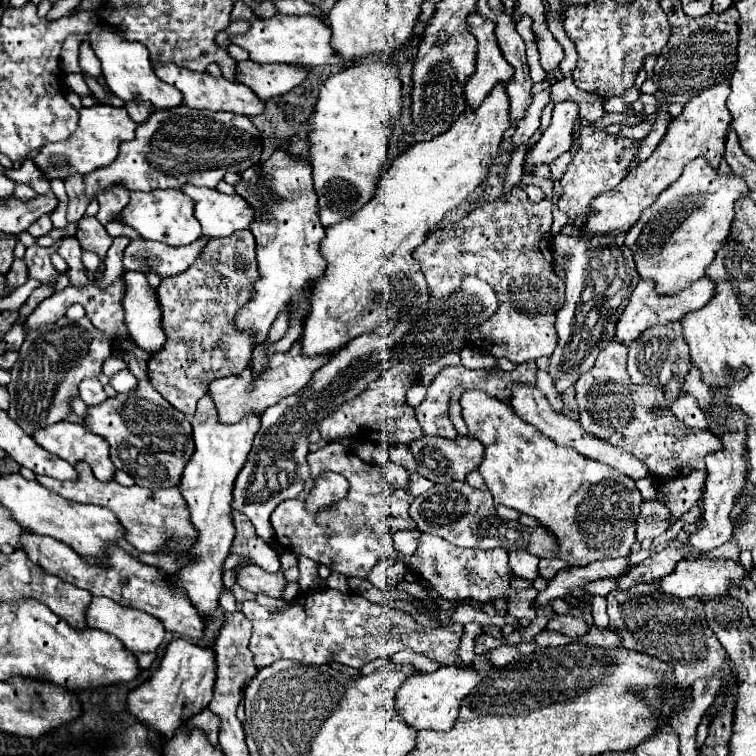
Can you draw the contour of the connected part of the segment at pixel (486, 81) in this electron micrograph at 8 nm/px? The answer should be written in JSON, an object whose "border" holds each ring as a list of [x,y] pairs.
{"border":[[[471,13],[467,17],[467,29],[477,39],[477,63],[475,73],[465,83],[463,99],[465,109],[475,111],[495,85],[507,85],[511,81],[513,67],[505,61],[503,53],[499,53],[491,21]]]}

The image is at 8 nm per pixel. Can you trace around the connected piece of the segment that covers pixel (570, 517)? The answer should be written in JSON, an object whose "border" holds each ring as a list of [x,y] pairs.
{"border":[[[465,391],[459,403],[469,435],[485,447],[479,473],[495,505],[513,507],[549,527],[559,541],[557,557],[569,565],[587,565],[631,553],[635,517],[643,501],[631,477],[591,461],[575,449],[555,445],[533,425],[521,421],[507,403],[497,401],[485,391]]]}

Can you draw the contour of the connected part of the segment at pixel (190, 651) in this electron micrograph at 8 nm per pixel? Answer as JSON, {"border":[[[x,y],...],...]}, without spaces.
{"border":[[[173,639],[153,675],[129,693],[129,711],[151,731],[171,737],[175,729],[197,711],[209,705],[213,683],[217,677],[217,661],[213,647],[199,647],[187,639]]]}

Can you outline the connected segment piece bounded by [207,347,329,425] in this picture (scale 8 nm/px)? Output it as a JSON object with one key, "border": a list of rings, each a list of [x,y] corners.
{"border":[[[291,347],[287,353],[271,355],[271,369],[269,369],[269,373],[263,373],[263,377],[259,377],[259,381],[255,383],[255,389],[247,389],[247,385],[251,385],[249,367],[241,375],[211,381],[207,385],[207,395],[215,403],[219,423],[233,425],[233,423],[239,423],[243,417],[247,417],[251,413],[261,415],[267,407],[279,403],[283,397],[303,389],[307,385],[307,381],[311,379],[311,375],[315,373],[315,369],[319,369],[319,365],[323,365],[323,361],[327,361],[327,357],[329,357],[329,353],[325,353],[323,357],[313,357],[313,359],[311,357],[299,357],[299,349]]]}

